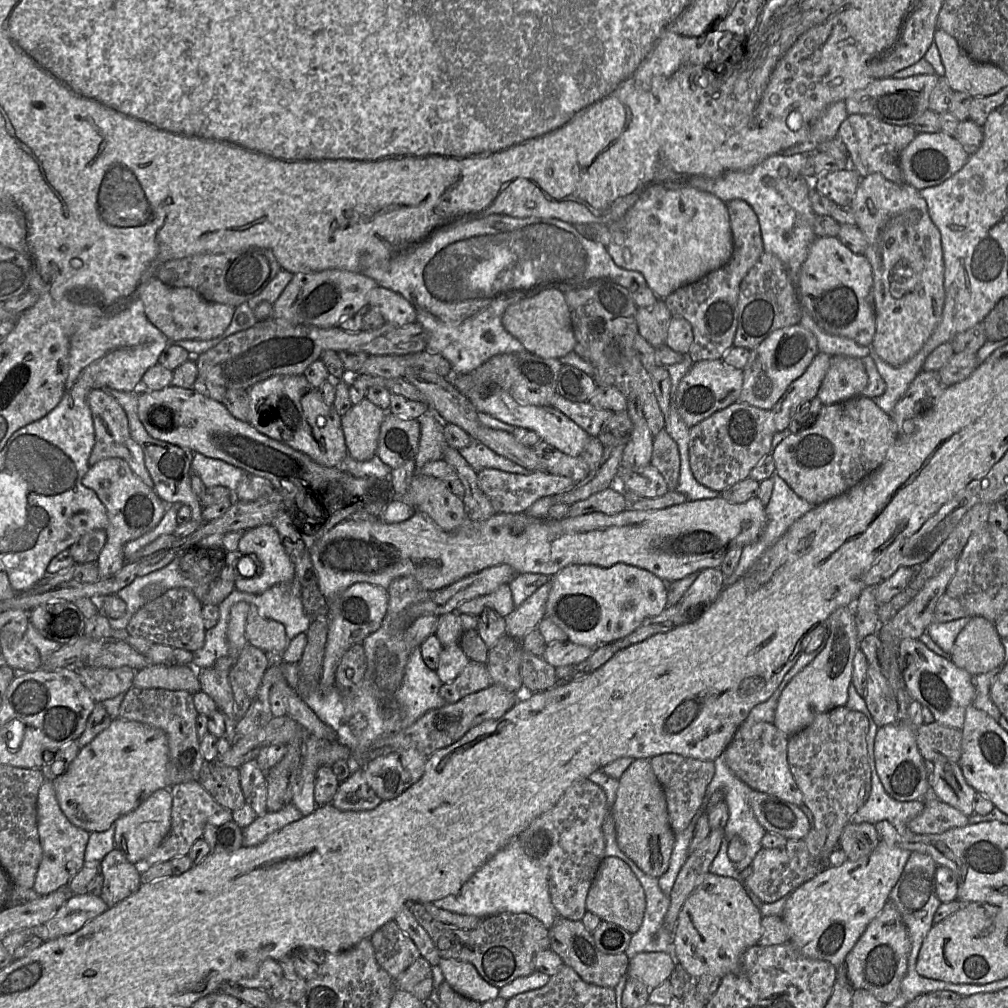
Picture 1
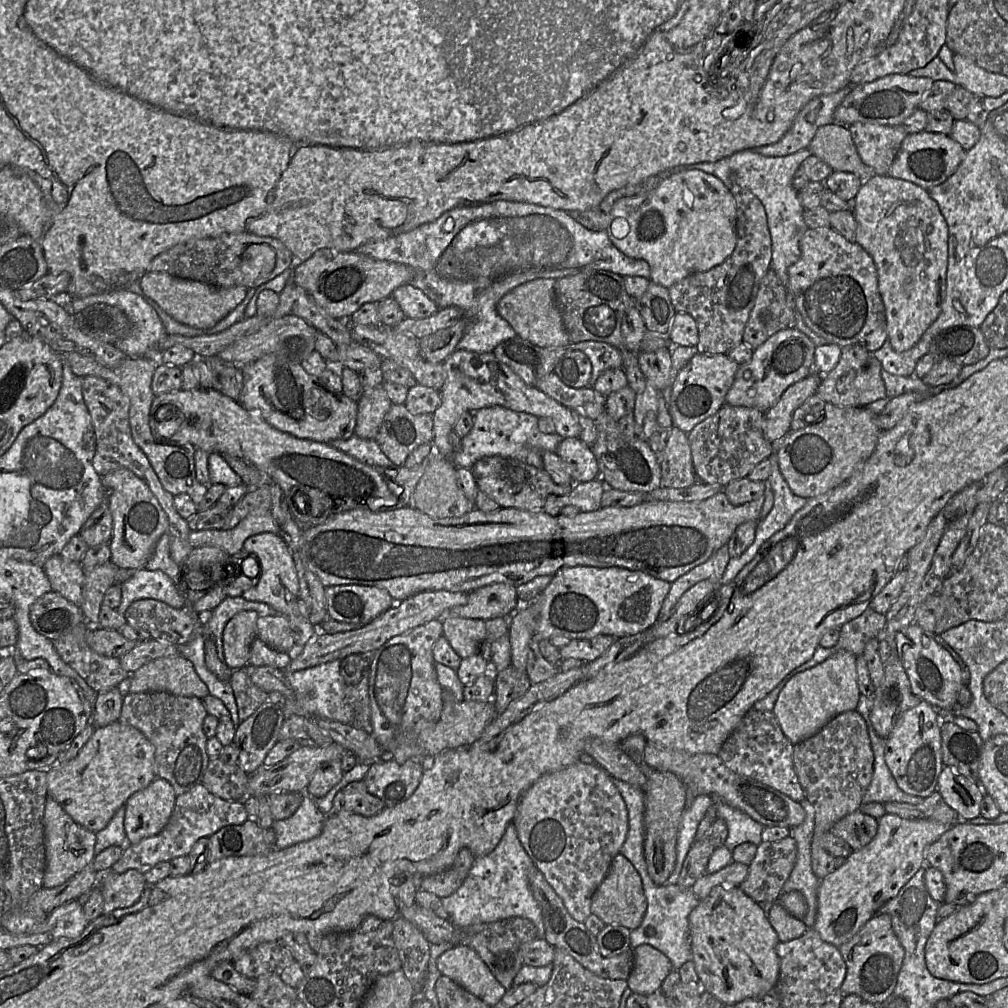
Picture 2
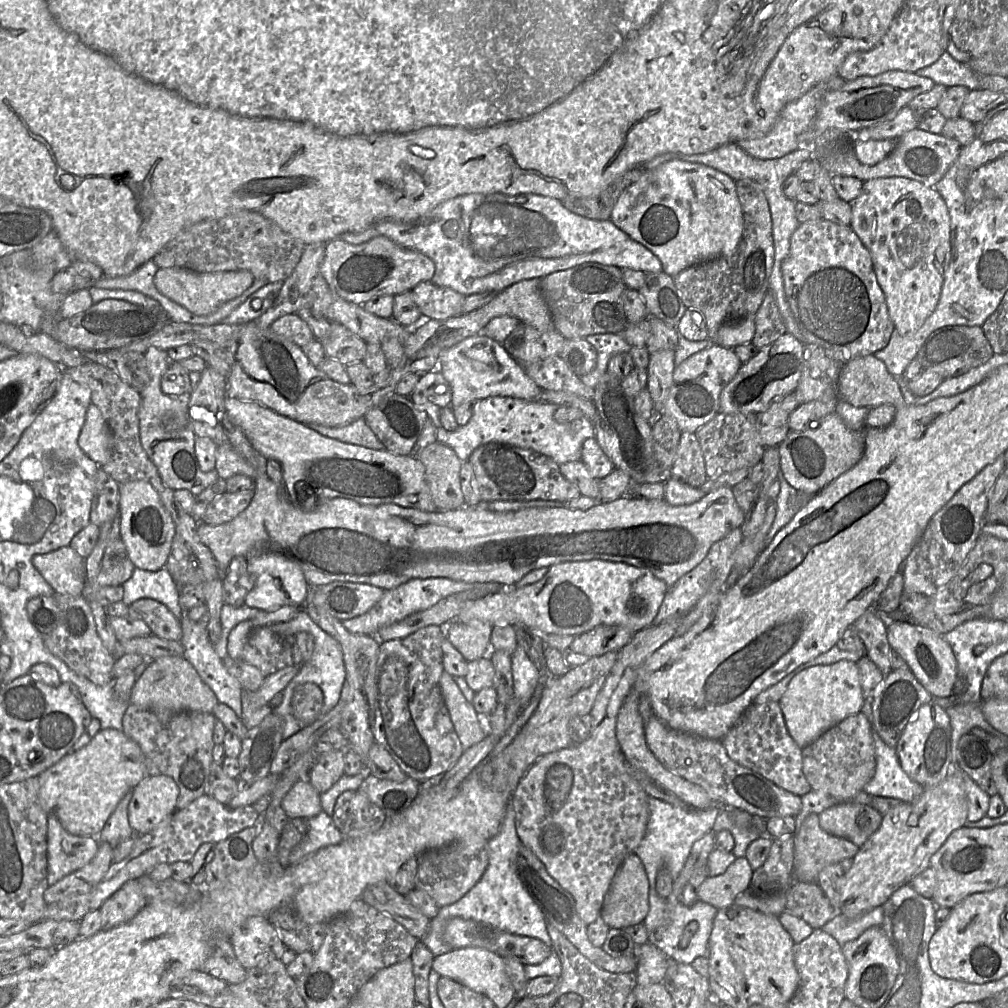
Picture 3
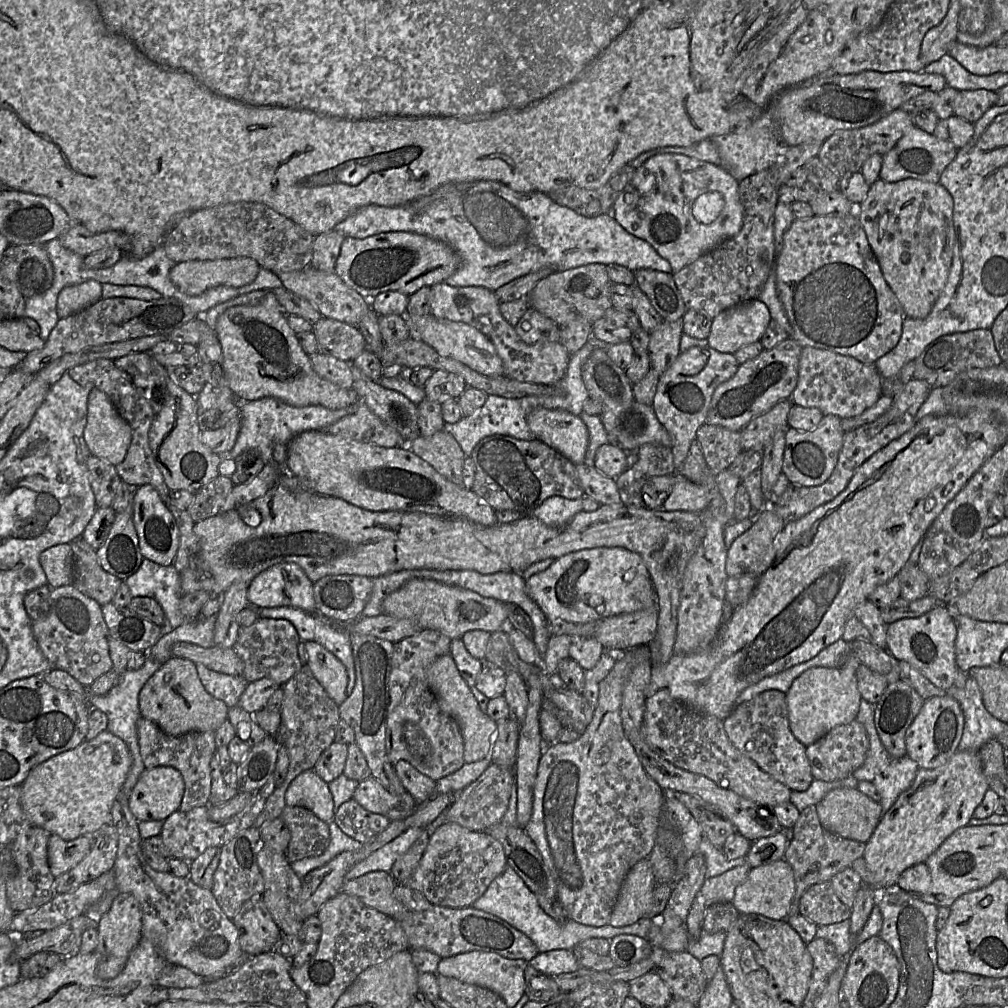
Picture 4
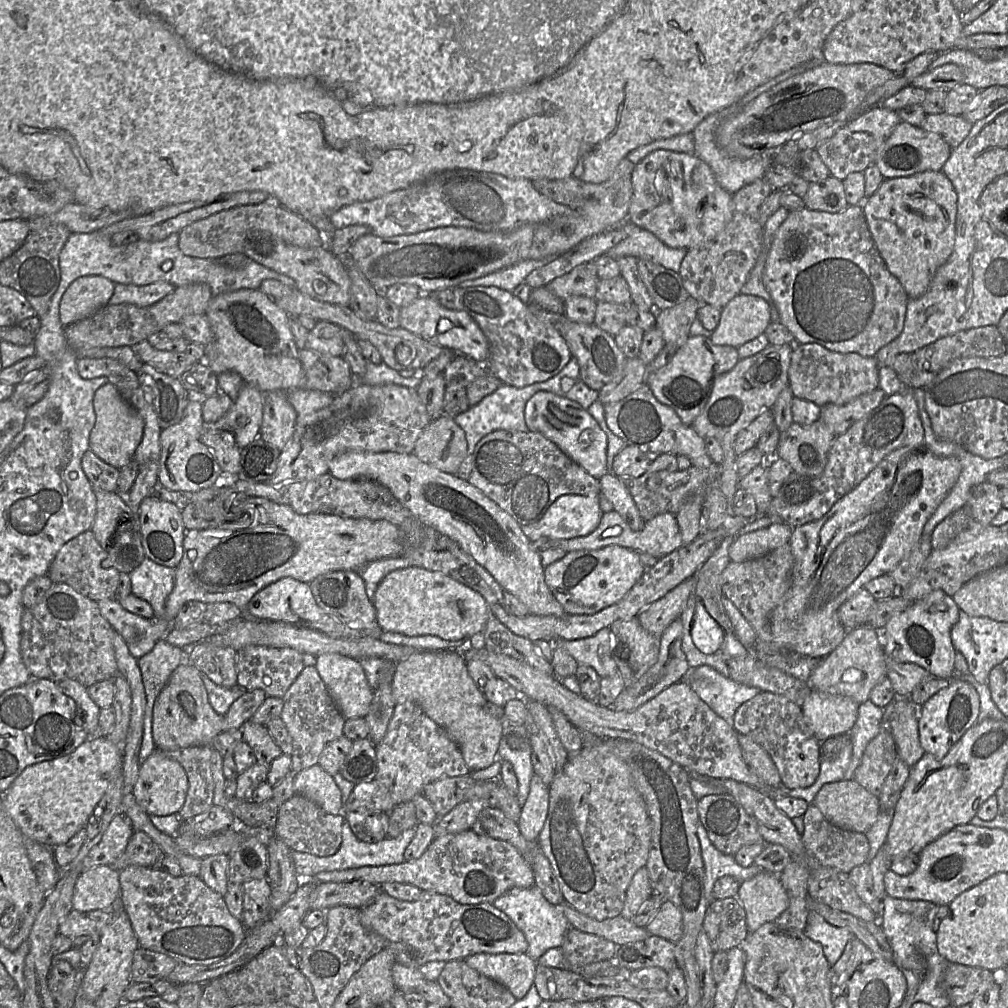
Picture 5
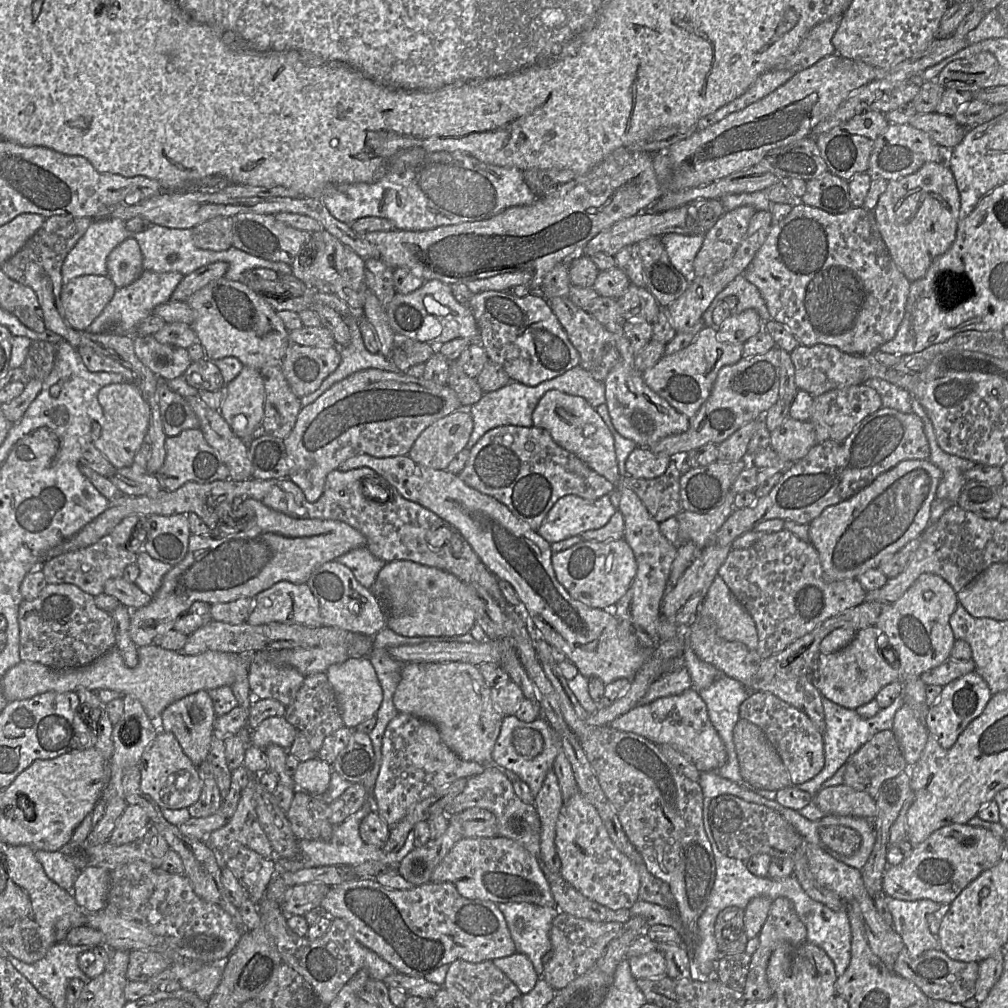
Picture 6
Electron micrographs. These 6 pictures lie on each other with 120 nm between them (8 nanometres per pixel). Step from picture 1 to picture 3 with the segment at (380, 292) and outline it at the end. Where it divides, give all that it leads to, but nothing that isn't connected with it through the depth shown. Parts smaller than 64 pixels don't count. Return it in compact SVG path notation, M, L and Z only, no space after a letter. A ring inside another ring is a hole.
M423 281L411 292L424 319L445 320L464 314L462 304L465 296L451 288Z

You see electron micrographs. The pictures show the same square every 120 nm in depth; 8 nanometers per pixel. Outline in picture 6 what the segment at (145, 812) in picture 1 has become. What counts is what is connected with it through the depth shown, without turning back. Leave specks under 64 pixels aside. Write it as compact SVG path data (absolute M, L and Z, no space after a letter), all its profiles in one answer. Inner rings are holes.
M158 730L154 740L146 747L138 763L140 791L160 810L183 809L196 803L203 789L197 768L184 754L179 742L170 732Z

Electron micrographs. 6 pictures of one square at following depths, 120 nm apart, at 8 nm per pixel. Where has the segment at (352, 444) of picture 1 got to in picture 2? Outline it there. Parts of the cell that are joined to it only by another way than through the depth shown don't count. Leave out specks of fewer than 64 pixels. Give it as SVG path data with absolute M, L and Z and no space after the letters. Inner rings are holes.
M382 384L371 390L363 391L358 401L354 434L363 439L375 440L391 405L392 402L388 398Z

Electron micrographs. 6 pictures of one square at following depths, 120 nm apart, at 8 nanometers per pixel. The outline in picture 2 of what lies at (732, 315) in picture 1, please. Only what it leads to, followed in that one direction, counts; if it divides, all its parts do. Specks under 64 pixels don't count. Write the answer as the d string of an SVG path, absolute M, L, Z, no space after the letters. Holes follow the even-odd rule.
M733 185L730 190L737 211L734 251L720 265L691 274L668 288L676 313L688 313L695 320L699 334L696 346L698 352L704 354L728 354L742 343L761 280L771 268L772 241L764 205L748 189Z

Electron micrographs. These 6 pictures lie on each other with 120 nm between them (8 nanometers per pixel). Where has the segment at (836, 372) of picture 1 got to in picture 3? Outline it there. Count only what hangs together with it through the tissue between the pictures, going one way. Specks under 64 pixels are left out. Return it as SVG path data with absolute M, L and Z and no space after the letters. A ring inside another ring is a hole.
M870 354L862 357L855 357L842 365L838 378L838 395L855 407L875 408L883 404L893 404L896 411L905 406L905 400L901 393L899 383L889 373L885 363Z

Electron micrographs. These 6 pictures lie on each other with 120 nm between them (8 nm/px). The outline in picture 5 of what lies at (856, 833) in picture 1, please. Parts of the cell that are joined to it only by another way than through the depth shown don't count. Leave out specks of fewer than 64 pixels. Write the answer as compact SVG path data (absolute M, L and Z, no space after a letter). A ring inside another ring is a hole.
M853 779L823 785L812 804L833 825L863 834L870 830L880 813L878 797Z

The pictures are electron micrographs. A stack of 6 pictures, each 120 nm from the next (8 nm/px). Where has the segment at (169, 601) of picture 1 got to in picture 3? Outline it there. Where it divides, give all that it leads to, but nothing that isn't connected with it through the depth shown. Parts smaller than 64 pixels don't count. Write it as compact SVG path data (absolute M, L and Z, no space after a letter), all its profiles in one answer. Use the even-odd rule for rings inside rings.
M140 598L132 602L128 608L128 614L142 619L153 635L167 640L181 640L181 621L166 605L151 598Z

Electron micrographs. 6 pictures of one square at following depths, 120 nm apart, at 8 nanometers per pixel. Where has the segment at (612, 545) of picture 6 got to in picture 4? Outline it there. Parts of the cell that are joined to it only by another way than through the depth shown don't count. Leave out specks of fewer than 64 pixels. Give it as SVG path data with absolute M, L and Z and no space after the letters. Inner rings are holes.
M620 547L585 549L559 557L546 570L536 573L526 580L525 588L548 622L563 620L572 623L589 623L656 606L656 593L641 556Z

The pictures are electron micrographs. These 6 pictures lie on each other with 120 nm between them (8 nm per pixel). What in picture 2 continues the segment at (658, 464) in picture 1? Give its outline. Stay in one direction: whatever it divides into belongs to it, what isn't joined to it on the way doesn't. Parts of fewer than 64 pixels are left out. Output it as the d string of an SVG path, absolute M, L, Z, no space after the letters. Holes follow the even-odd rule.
M673 426L661 462L661 486L685 488L697 482L688 434Z

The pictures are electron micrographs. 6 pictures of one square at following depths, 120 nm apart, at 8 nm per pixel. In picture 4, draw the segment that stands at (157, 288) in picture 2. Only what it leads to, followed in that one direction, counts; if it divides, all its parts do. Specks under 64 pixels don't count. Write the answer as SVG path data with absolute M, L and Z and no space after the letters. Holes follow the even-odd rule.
M251 257L189 260L176 263L169 277L182 292L195 296L218 285L247 285L255 280L259 269L258 262Z

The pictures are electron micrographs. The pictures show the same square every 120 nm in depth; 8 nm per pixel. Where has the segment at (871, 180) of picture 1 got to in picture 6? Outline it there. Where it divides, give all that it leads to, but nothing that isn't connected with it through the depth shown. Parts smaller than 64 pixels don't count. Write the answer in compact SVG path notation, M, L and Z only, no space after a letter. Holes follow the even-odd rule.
M946 157L943 163L927 163L913 174L888 181L873 210L879 234L891 259L910 282L922 278L932 262L951 247L956 237L959 213L960 195Z

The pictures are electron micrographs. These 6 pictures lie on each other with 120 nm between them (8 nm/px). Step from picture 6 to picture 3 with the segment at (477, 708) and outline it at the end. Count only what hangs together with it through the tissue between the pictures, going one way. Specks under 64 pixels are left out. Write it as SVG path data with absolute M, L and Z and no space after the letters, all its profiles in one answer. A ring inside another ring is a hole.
M446 671L441 675L440 688L463 749L466 750L482 741L489 733L485 719L476 712L454 677Z

